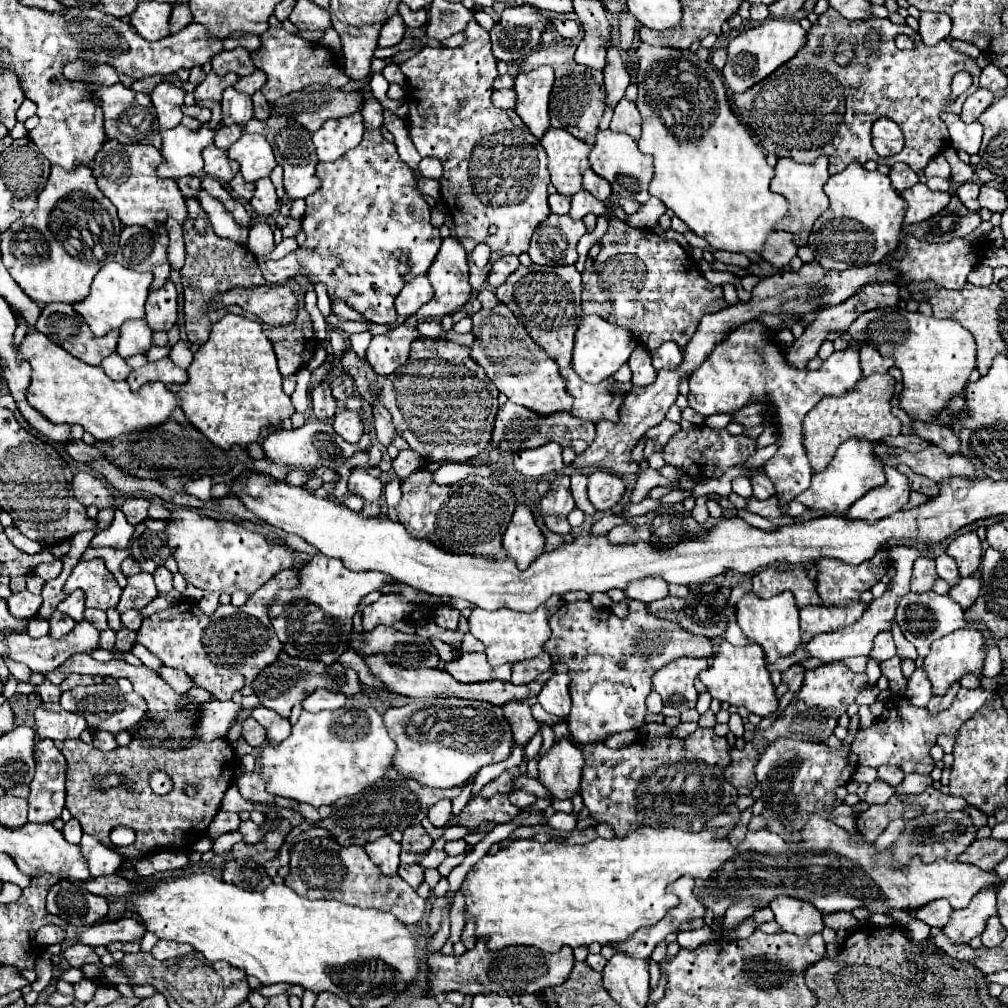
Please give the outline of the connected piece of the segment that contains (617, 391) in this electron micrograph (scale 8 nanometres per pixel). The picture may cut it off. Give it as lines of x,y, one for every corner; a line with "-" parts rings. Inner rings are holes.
562,370
562,376
566,378
568,392
574,396
572,414
576,418
590,422
618,422
624,396
632,390
632,382
626,382
622,386
614,386
610,380
588,384
574,370

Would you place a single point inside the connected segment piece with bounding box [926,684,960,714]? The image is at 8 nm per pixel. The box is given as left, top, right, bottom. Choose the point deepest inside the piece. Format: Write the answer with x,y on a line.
938,703

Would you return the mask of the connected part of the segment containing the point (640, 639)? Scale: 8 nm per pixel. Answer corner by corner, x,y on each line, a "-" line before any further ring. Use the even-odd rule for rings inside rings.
630,600
626,618
618,618
612,610
596,610
590,602
564,602
550,616
548,624
550,624
552,636
542,648
544,652
550,654
552,662
564,662
568,666
568,674
572,678
570,682
572,710
566,722
576,744
588,744
596,740
602,742
610,734
640,728
644,724
644,712
646,712
644,700
652,690
654,672
676,658
682,658
682,656
708,658
714,652
714,644
710,638
692,634
676,622
650,614
646,604
640,600

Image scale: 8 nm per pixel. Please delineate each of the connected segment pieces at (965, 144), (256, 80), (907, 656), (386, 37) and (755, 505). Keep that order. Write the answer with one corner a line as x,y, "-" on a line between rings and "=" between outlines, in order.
942,112
940,118
948,126
952,146
956,150
966,150
968,154
978,154
978,148
982,142
982,124
980,122
966,124
960,120
958,114
952,114
952,112
=
256,70
254,74
250,74
250,76
246,76
246,78
240,78
236,84
234,84
234,88
238,90
238,92
244,92
244,94
254,94
256,90
260,90
262,86
264,86
264,82
266,82
266,74
262,74
262,70
=
898,624
892,626
892,636
894,636
894,642
896,642
896,648
898,648
898,658
900,660
916,660
916,648
904,638
904,634
898,630
=
400,14
394,16
394,20
388,20
384,26
382,26
382,32
380,32
380,38
378,38
378,46
380,48
390,48
390,46
396,46
402,42
404,38
404,22
400,18
=
774,496
774,498
768,498
768,500
764,500
764,502
760,502
760,500
756,500
756,498
750,498
746,510
754,512
754,514
758,514
758,516
762,516
762,518
768,518
768,520
784,518
782,510
778,508
778,498
776,498
776,496

